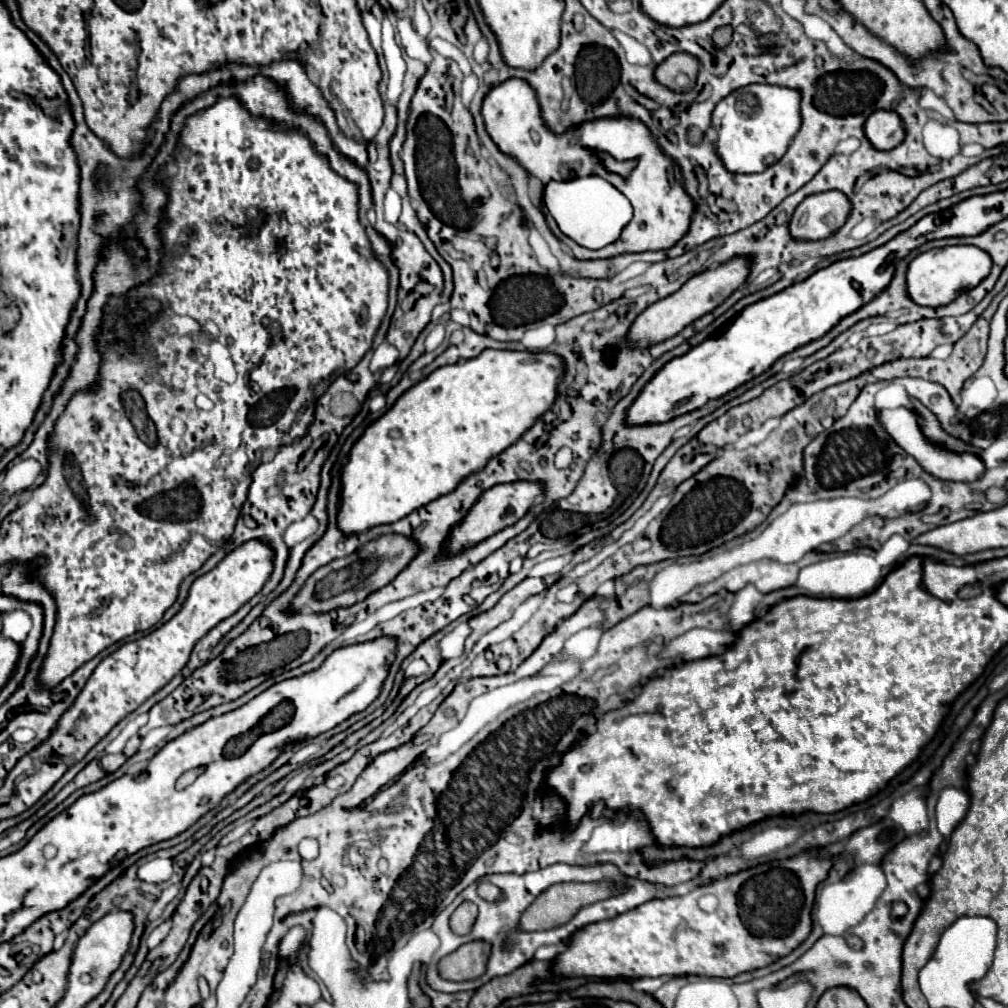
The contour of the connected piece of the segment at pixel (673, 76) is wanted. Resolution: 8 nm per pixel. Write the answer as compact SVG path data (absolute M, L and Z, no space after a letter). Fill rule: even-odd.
M673 53L671 57L667 57L655 71L655 77L659 83L667 85L673 91L689 91L697 79L699 73L699 59L689 55L689 53ZM679 75L687 75L691 79L691 85L681 87L677 83Z

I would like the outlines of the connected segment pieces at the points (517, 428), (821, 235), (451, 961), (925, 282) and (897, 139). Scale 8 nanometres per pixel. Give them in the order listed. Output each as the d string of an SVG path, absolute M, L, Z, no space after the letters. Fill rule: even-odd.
M483 349L477 357L461 365L455 363L435 369L421 383L405 391L383 417L367 427L349 453L349 463L343 467L343 497L337 515L339 529L349 535L399 521L433 499L451 493L471 473L481 471L493 455L511 447L553 405L557 383L565 375L565 363L561 359L549 351Z
M823 191L823 193L815 193L815 195L809 195L805 197L799 207L795 209L795 213L791 215L791 221L789 221L789 233L795 241L819 241L819 239L827 239L831 237L839 227L843 227L843 223L847 221L849 217L849 211L851 211L851 201L845 193L841 191ZM827 215L833 215L835 217L835 223L829 225L825 221Z
M471 941L471 943L461 945L457 951L445 955L439 961L437 971L447 981L477 979L485 973L489 955L491 955L491 943ZM485 949L487 949L487 953L485 953Z
M955 245L955 247L931 249L927 253L917 255L909 263L909 269L907 269L909 297L917 305L925 305L925 307L947 305L963 291L977 287L989 275L991 265L993 265L993 261L991 261L989 253L975 245Z
M875 111L865 123L865 135L873 147L889 151L905 139L901 117L895 111Z

